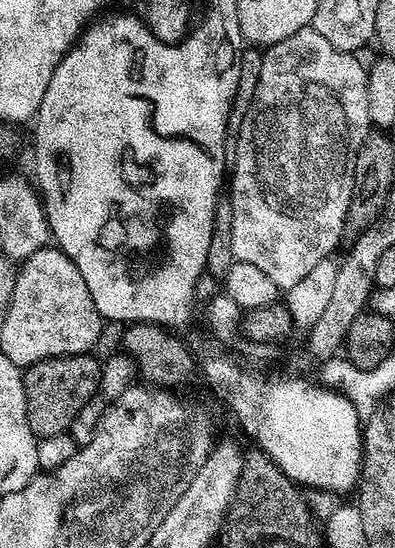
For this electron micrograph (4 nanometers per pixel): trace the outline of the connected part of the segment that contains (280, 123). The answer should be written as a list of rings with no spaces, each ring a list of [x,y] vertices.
[[[303,26],[298,32],[294,32],[294,36],[286,36],[286,40],[282,40],[278,44],[267,47],[262,54],[262,68],[261,75],[258,76],[258,84],[256,91],[253,94],[253,100],[250,104],[248,111],[246,112],[244,119],[242,120],[241,132],[238,136],[238,150],[237,150],[237,160],[235,169],[231,171],[230,174],[230,186],[232,182],[232,191],[230,191],[230,197],[232,199],[232,223],[230,224],[230,244],[234,248],[234,256],[236,261],[245,261],[247,264],[254,264],[259,271],[266,272],[267,276],[270,276],[274,280],[281,291],[287,292],[290,288],[294,288],[294,284],[298,284],[298,280],[302,280],[302,276],[306,276],[311,270],[317,266],[323,258],[329,257],[333,252],[332,249],[335,248],[336,244],[339,242],[340,237],[344,234],[344,224],[346,228],[346,223],[349,221],[348,210],[351,208],[351,202],[353,200],[353,195],[357,192],[357,179],[354,175],[357,173],[356,168],[356,153],[359,151],[359,146],[363,144],[363,140],[370,133],[370,123],[367,116],[367,104],[366,104],[366,88],[367,88],[367,76],[368,70],[366,69],[365,63],[359,62],[357,55],[355,53],[349,52],[347,50],[339,50],[334,48],[334,44],[330,44],[330,40],[326,40],[326,36],[322,36],[317,32],[314,27]]]

